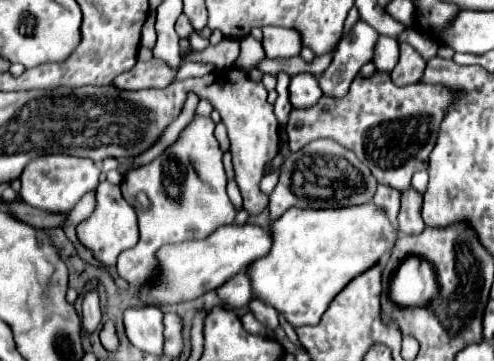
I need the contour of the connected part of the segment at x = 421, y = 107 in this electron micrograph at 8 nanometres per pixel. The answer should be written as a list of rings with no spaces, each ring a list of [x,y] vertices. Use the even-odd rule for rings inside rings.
[[[375,72],[369,78],[357,76],[343,98],[321,96],[321,100],[303,110],[289,114],[289,148],[297,152],[317,138],[331,138],[349,148],[367,164],[379,184],[399,192],[409,188],[411,176],[427,168],[427,158],[435,146],[439,122],[453,94],[447,88],[431,84],[413,84],[399,88],[391,82],[387,72]]]

